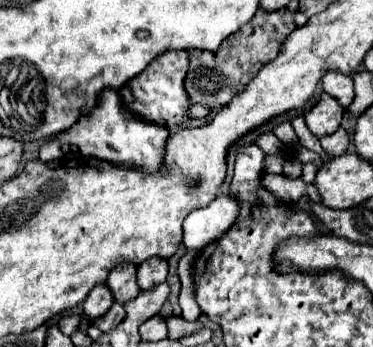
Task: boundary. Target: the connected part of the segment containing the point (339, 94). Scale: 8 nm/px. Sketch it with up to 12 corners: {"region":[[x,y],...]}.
{"region":[[330,71],[322,79],[322,89],[342,107],[354,99],[350,75]]}

